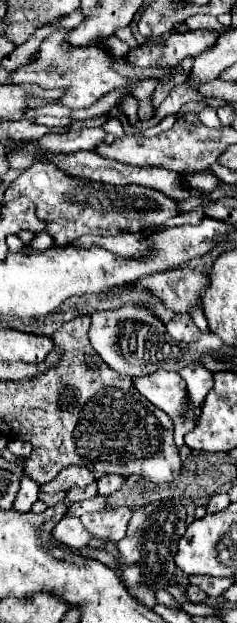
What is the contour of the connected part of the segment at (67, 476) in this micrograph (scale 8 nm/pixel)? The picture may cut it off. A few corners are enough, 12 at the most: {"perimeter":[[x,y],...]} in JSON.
{"perimeter":[[78,465],[64,467],[42,493],[60,493],[92,483],[92,471]]}

